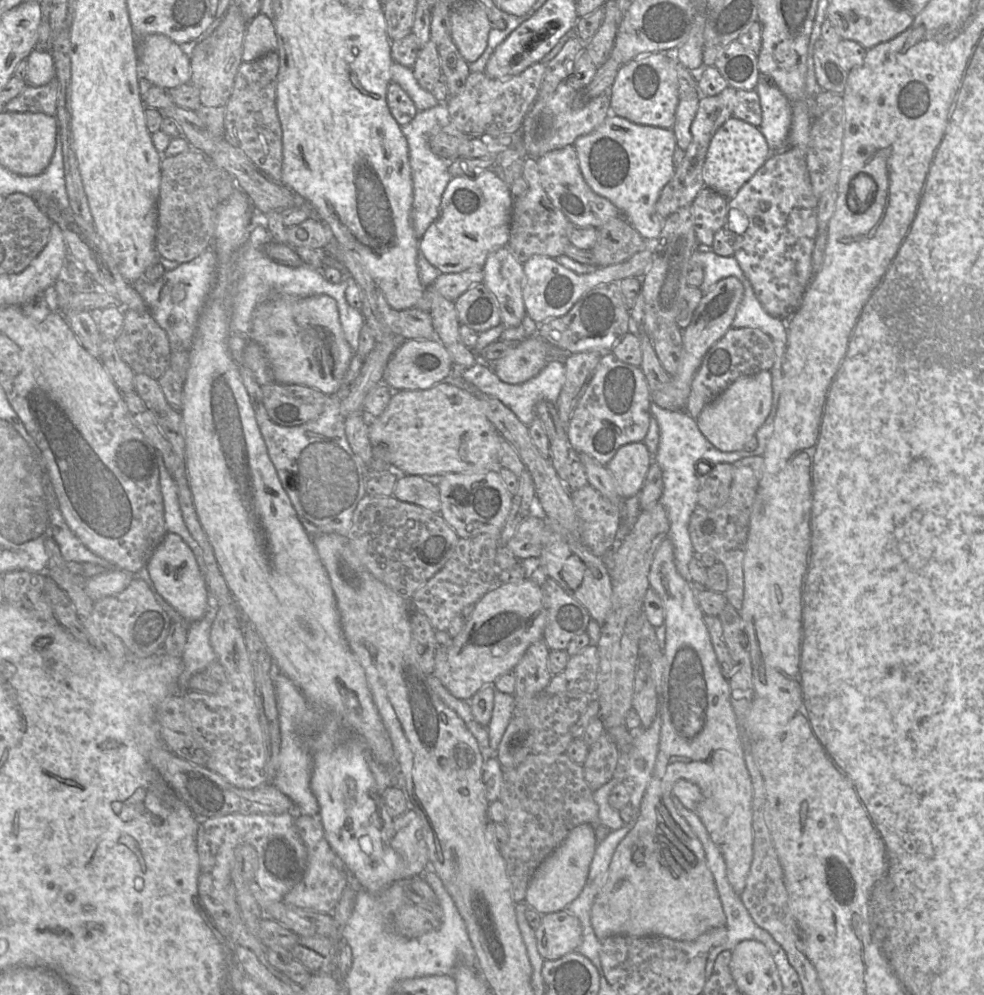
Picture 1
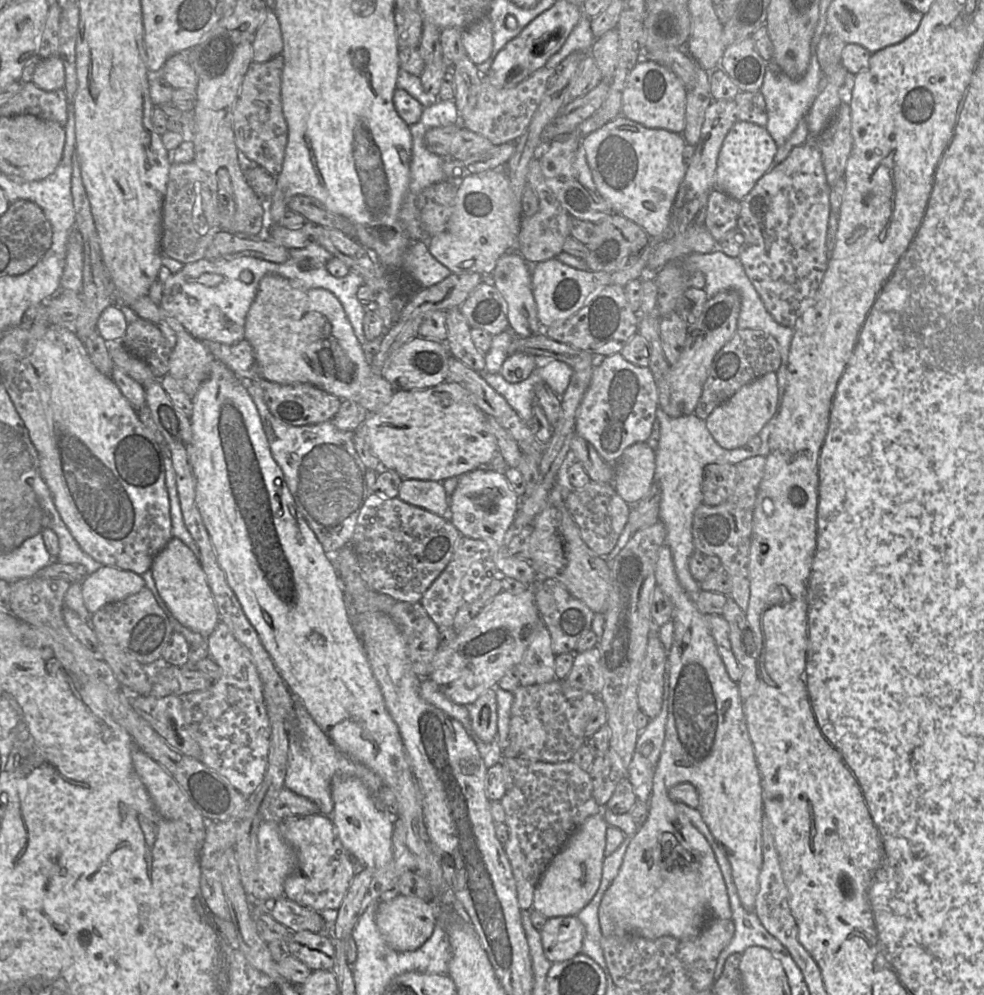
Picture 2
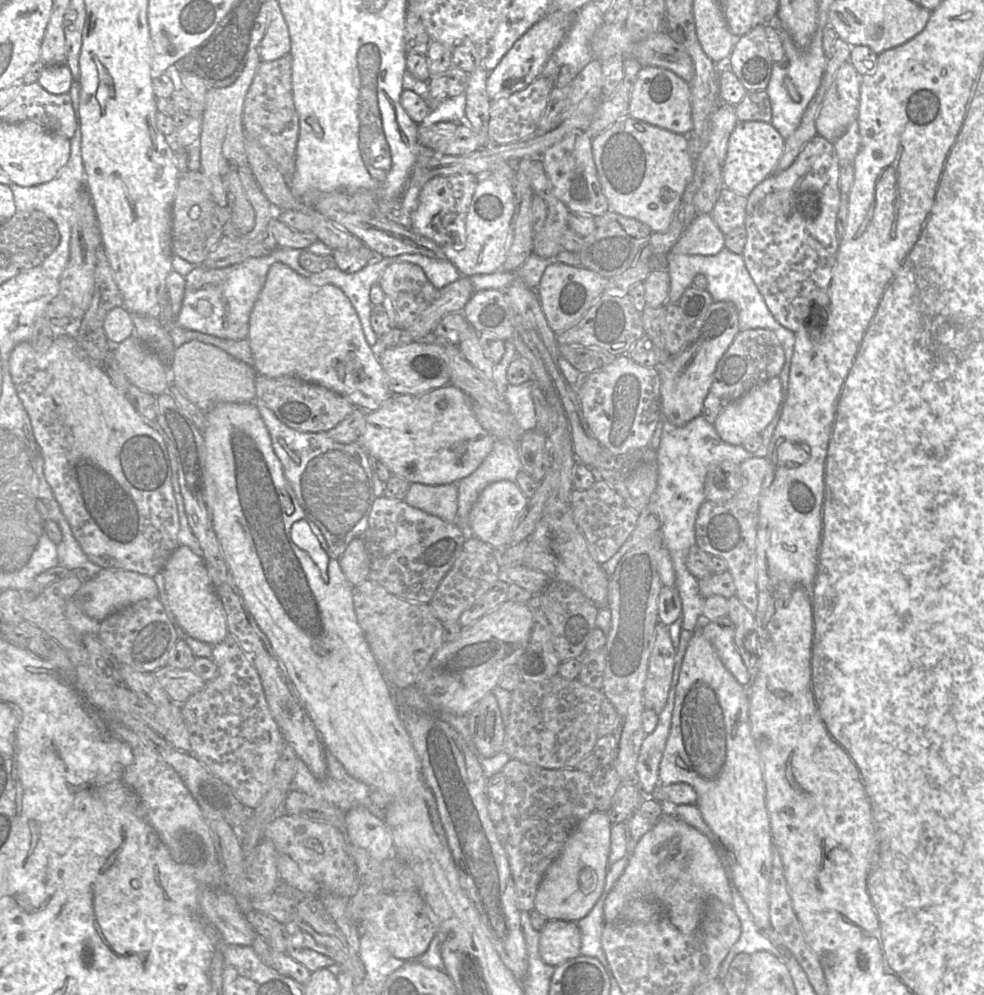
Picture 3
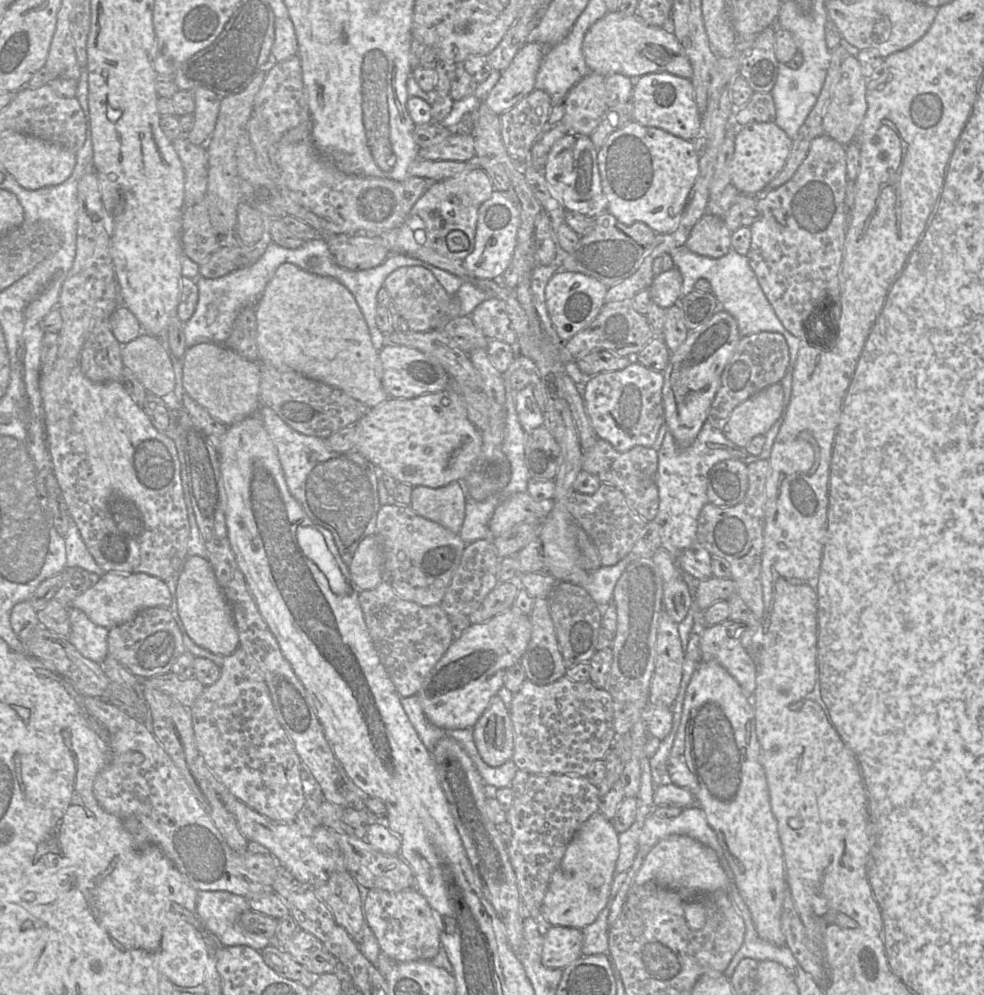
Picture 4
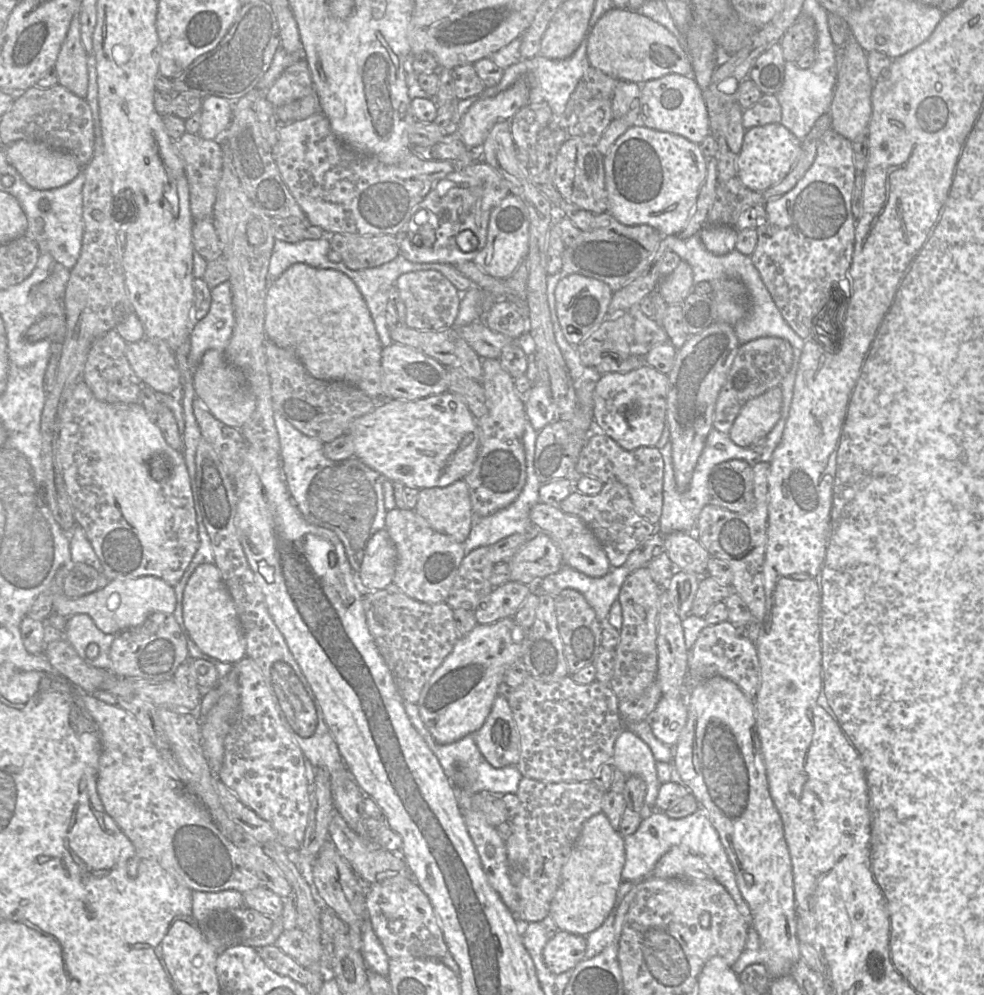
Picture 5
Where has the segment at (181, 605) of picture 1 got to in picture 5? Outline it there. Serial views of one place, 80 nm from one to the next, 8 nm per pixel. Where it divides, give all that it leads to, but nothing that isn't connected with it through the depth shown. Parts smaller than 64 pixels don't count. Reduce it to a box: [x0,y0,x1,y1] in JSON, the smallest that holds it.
[182,563,247,664]

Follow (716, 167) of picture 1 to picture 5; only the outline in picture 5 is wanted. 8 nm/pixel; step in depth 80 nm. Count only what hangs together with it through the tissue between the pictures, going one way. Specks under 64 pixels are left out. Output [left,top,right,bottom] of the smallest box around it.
[737,123,801,192]

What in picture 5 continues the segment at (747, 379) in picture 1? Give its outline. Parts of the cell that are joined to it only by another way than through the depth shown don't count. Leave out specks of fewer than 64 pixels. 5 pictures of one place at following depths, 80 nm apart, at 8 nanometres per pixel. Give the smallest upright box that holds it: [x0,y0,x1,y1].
[729,386,782,447]

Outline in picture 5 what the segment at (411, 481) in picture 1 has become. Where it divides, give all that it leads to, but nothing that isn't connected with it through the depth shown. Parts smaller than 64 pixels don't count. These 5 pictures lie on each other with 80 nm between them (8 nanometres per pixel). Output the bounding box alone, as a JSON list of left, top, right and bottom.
[415,479,474,543]

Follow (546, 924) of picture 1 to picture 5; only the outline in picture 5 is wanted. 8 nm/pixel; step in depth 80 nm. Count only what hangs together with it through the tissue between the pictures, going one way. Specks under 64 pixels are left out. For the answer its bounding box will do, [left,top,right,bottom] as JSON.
[542,930,586,974]

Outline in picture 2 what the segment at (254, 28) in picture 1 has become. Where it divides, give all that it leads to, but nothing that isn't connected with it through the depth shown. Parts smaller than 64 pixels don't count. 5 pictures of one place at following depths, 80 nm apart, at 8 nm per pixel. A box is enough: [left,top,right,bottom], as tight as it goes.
[251,7,282,62]

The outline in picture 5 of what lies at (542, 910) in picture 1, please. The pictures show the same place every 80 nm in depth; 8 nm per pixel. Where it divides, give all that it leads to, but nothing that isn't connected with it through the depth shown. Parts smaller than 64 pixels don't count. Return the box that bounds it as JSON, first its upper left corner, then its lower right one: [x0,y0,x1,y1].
[549,812,625,937]

